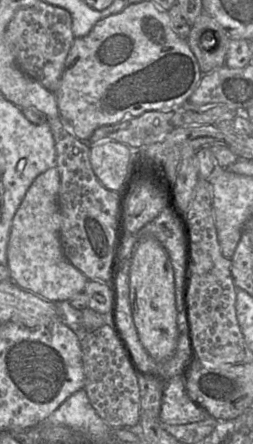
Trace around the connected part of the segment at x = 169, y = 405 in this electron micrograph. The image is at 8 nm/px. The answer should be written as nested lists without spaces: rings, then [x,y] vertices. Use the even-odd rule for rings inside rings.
[[[177,375],[164,384],[159,420],[169,425],[183,425],[204,420],[206,411],[190,399],[185,375]]]

